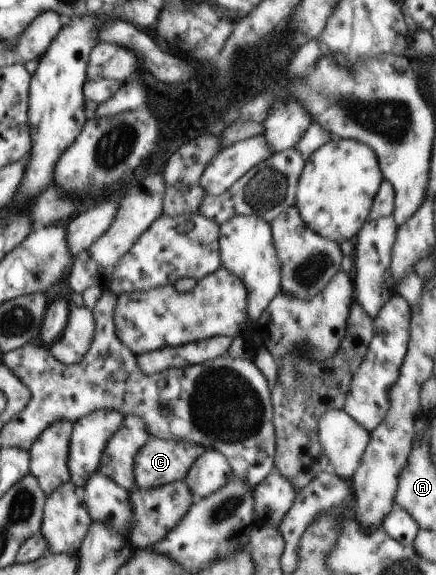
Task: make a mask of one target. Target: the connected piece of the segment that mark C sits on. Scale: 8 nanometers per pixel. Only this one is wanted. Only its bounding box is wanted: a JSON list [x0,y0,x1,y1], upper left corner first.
[134,435,206,488]

